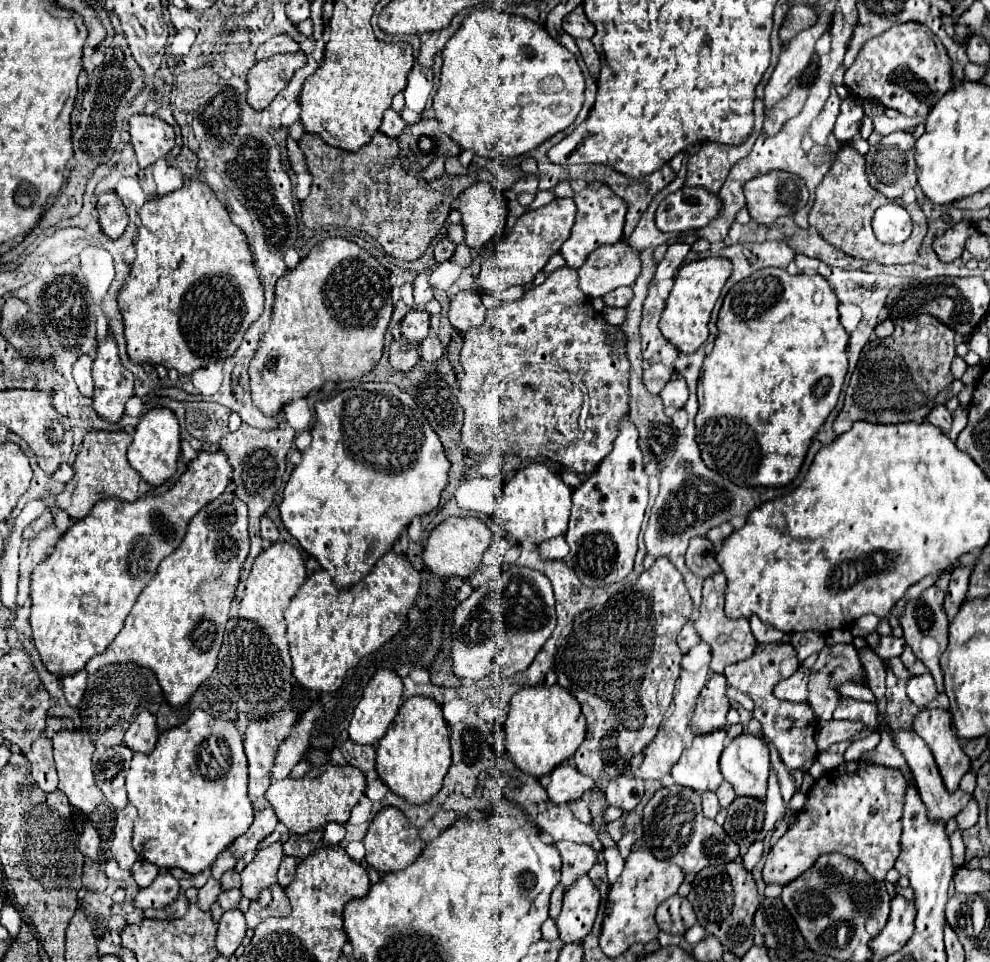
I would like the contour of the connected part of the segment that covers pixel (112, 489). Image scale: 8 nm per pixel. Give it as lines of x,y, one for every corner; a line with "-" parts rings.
91,430
87,432
83,446
73,464
73,478
65,486
65,490
55,496
55,506
65,510
71,518
79,520
89,514
95,502
103,498
119,498
119,500
135,500
137,498
137,484
141,476
131,468
127,460
127,448
131,444
131,434
127,432
105,432
105,430

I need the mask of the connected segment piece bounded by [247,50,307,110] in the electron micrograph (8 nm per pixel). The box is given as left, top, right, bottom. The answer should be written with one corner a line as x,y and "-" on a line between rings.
299,50
259,60
247,78
247,102
255,110
263,110
289,84
293,74
307,64
307,56

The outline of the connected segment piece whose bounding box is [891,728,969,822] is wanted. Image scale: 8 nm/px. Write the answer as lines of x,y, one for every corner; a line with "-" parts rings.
897,728
897,730
891,730
893,734
893,744
901,750
901,754
905,756
911,772
913,772
913,778
915,778
915,784
917,784
917,790
927,806
927,814
935,820
949,820
951,816
957,816
961,812
961,808
969,802
969,794
965,794
961,788
953,792
947,792
947,788
943,788
943,780
939,776
939,768
935,764
935,758
931,756
931,750
927,748
925,740
917,734
917,732
911,732
909,728

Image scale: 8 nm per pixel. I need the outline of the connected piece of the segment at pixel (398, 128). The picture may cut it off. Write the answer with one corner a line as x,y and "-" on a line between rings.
389,108
387,112
385,112
385,116
383,116
383,124
381,124
381,132
383,134
387,134
387,136
399,136
401,132
403,132
403,128
407,126
407,122
401,118
401,114
399,112
395,112
393,108

